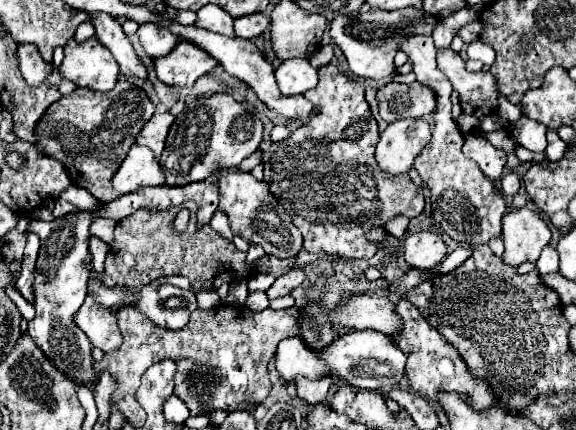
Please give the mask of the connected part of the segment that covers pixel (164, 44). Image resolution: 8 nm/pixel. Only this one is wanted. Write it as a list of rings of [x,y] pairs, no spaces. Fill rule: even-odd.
[[[152,23],[140,25],[136,35],[138,35],[138,41],[144,47],[146,55],[150,55],[150,57],[166,55],[168,51],[172,51],[172,47],[176,43],[180,43],[180,39],[176,39],[176,35],[168,35],[168,31],[156,31],[156,27],[152,27]]]

